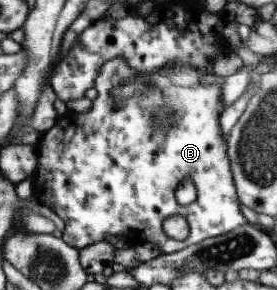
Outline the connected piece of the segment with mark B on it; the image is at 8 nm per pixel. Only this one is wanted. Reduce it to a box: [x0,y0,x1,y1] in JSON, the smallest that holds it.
[31,57,249,254]

